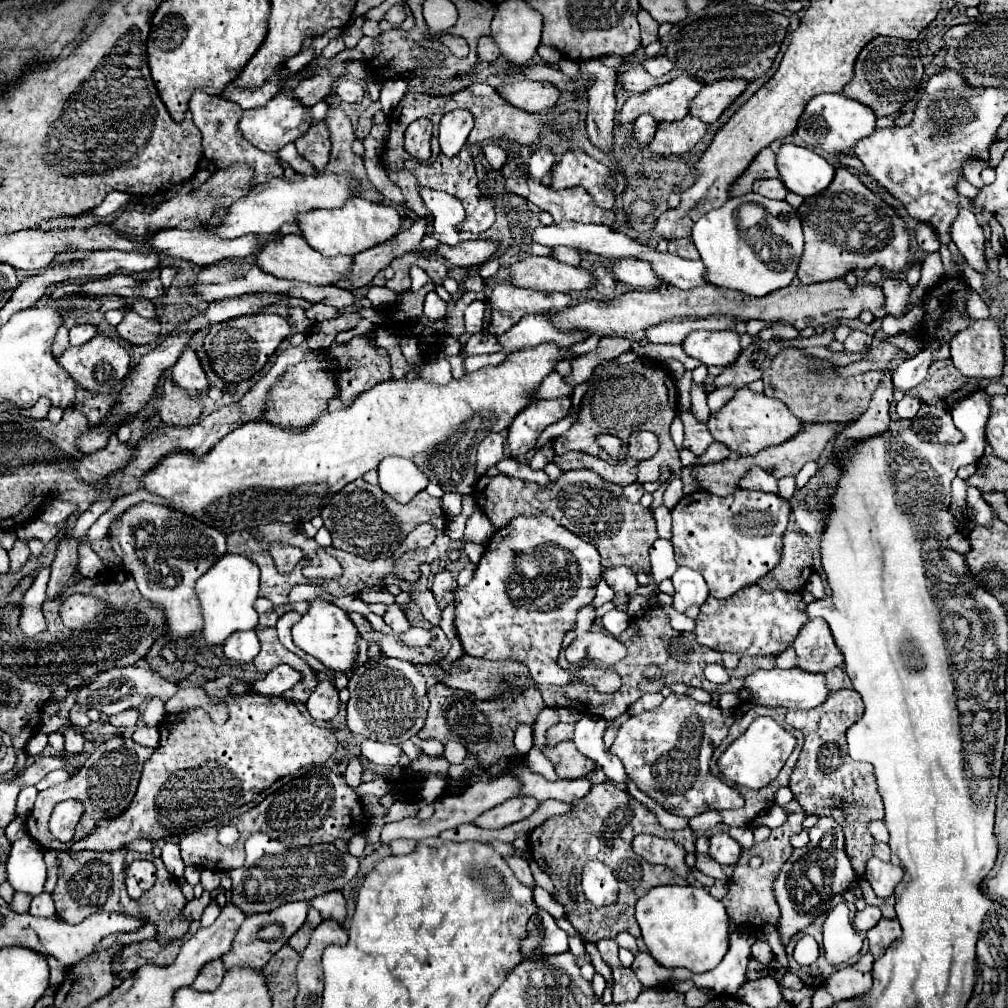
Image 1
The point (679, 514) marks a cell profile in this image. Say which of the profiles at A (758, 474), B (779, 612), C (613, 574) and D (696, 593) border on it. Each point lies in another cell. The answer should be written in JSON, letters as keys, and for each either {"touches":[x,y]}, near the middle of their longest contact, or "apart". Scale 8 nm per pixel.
{"A":{"touches":[759,490]},"B":{"touches":[733,594]},"C":"apart","D":{"touches":[700,574]}}

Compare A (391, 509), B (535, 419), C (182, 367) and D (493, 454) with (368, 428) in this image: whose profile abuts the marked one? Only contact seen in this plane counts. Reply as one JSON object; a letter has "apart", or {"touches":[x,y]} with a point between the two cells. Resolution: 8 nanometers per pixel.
{"A":{"touches":[337,492]},"B":{"touches":[518,414]},"C":"apart","D":{"touches":[478,445]}}

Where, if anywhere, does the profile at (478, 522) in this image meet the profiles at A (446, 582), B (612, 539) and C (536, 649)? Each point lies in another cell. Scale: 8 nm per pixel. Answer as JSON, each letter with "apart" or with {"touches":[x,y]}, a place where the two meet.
{"A":"apart","B":{"touches":[488,517]},"C":{"touches":[489,537]}}

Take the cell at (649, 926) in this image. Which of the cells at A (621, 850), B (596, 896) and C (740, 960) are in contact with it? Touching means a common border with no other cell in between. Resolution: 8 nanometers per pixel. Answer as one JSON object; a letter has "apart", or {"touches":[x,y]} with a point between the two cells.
{"A":{"touches":[644,894]},"B":"apart","C":{"touches":[711,968]}}

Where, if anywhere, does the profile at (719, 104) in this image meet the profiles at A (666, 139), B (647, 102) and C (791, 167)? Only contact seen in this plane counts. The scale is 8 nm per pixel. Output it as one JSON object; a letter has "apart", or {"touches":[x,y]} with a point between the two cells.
{"A":{"touches":[698,118]},"B":{"touches":[692,98]},"C":"apart"}

